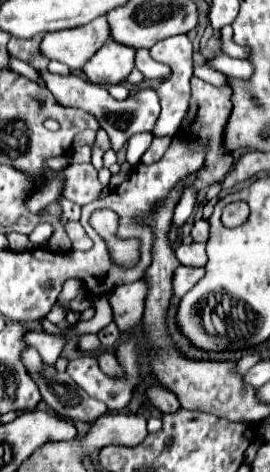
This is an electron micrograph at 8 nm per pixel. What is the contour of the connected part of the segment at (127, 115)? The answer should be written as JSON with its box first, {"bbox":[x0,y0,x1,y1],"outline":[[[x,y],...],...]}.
{"bbox":[40,71,160,151],"outline":[[[42,71],[40,75],[44,77],[44,81],[48,85],[48,91],[56,97],[58,103],[62,103],[64,107],[78,107],[78,109],[96,117],[100,127],[108,133],[108,137],[114,145],[114,151],[122,149],[130,135],[140,133],[140,131],[150,131],[154,121],[160,115],[160,101],[158,101],[158,93],[156,93],[154,87],[146,87],[146,89],[138,91],[128,101],[116,101],[114,97],[110,97],[110,93],[106,91],[104,85],[90,83],[82,75],[72,73],[68,77],[60,77],[60,75],[52,75],[50,71]]]}

